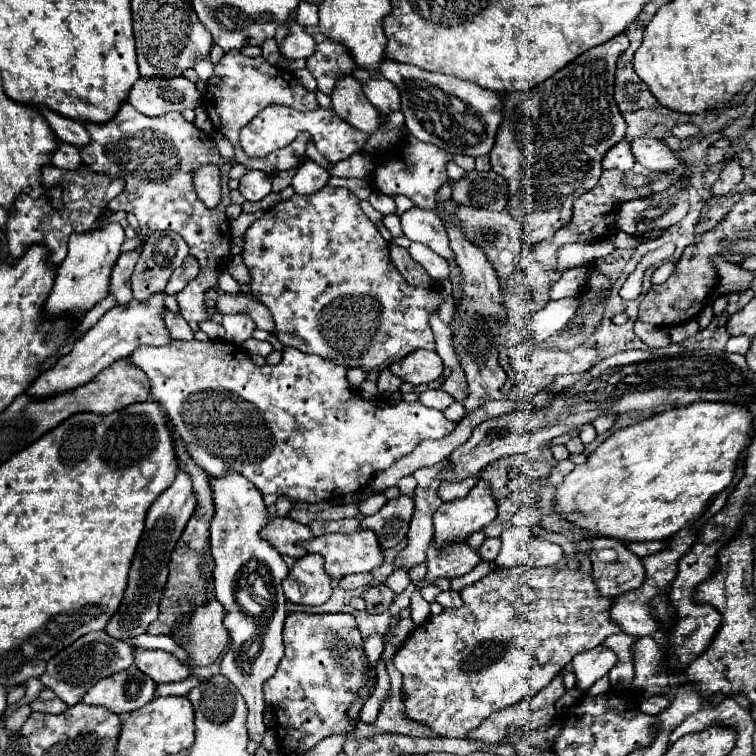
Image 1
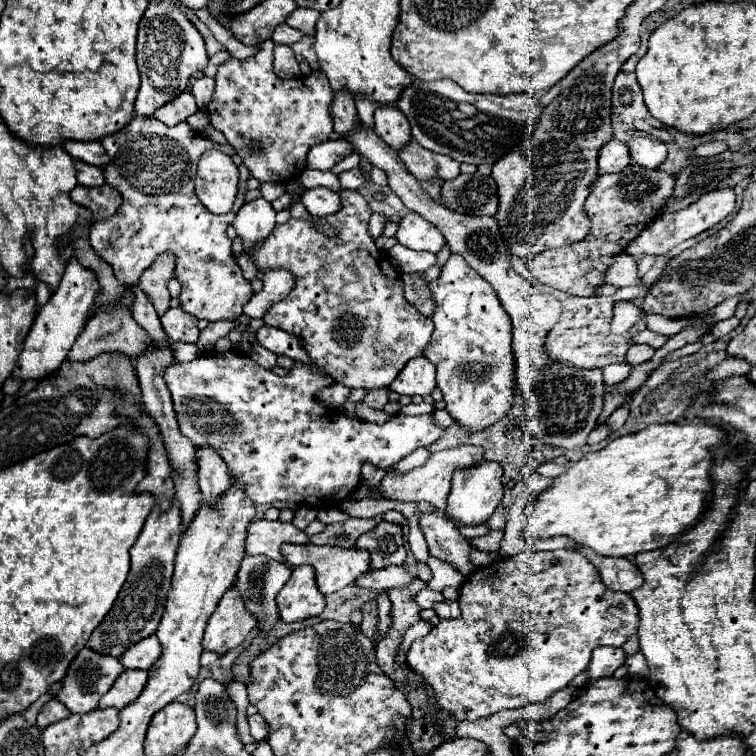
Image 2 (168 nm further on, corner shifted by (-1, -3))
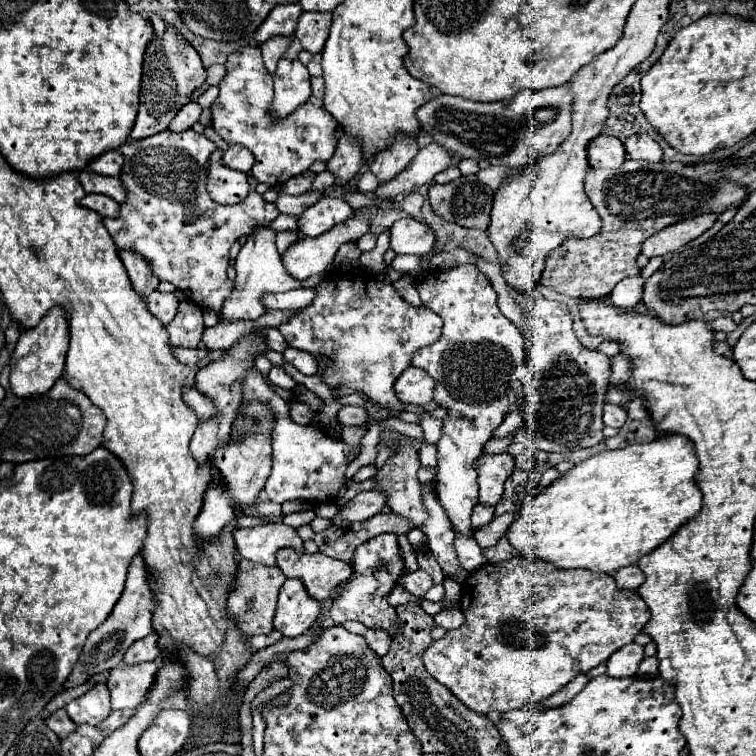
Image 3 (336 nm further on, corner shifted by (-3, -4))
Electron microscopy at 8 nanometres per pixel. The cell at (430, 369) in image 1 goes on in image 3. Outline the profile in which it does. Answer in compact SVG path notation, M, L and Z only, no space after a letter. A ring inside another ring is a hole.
M414 366L404 370L400 378L394 384L394 392L400 402L404 404L414 404L414 406L424 406L432 402L434 394L434 380L424 372Z

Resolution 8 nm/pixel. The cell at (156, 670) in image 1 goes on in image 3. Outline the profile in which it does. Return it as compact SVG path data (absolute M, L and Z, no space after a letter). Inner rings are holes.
M148 634L146 638L134 642L126 654L124 654L124 664L132 666L132 664L142 664L142 662L150 662L156 660L160 656L158 652L158 634Z

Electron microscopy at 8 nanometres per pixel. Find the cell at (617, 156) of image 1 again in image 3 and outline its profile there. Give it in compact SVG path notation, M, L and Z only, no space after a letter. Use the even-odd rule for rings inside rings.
M600 134L588 144L588 164L592 168L618 168L626 160L622 140Z

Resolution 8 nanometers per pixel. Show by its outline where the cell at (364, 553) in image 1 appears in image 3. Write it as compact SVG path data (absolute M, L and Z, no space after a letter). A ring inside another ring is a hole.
M282 548L276 554L276 564L286 578L302 580L308 594L318 602L328 600L332 592L352 576L350 564L334 560L322 552L296 554L290 548Z

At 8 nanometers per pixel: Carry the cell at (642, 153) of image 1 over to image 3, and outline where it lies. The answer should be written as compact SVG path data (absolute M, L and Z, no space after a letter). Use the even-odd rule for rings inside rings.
M634 134L624 142L628 158L634 160L646 160L646 162L660 162L662 160L662 148L660 144L650 138L648 134Z

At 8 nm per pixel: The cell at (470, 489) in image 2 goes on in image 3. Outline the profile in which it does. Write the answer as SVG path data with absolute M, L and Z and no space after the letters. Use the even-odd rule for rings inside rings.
M508 452L502 454L484 454L474 464L478 472L480 486L480 502L496 506L504 492L504 482L510 478L514 470L514 458Z

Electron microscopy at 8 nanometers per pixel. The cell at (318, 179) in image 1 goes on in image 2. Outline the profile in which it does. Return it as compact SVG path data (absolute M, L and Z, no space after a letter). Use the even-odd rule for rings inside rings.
M328 187L306 189L302 193L302 203L308 209L308 213L316 215L316 217L324 217L324 215L336 213L340 209L340 197L338 197L338 193L334 193Z

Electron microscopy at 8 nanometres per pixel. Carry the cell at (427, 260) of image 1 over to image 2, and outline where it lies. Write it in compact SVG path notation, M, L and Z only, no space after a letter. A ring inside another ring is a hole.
M396 243L390 251L388 251L390 263L400 271L400 273L416 273L416 271L426 271L432 265L436 265L436 255L428 253L428 251L414 251L408 249L400 243Z

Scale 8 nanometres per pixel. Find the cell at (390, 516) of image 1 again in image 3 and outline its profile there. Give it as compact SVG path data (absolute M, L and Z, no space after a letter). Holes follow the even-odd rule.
M382 534L358 546L354 564L352 564L354 574L346 584L342 584L342 588L336 590L336 598L330 608L330 618L334 620L334 624L342 624L346 620L358 620L366 628L388 632L390 638L400 634L400 622L396 618L396 610L386 600L386 594L390 594L390 590L396 586L404 570L402 556L398 554L400 554L400 546L394 534Z

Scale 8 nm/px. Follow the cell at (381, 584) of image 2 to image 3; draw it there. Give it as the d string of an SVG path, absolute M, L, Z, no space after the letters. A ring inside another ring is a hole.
M422 570L404 574L404 576L400 578L400 582L404 584L404 588L406 588L408 592L412 592L414 596L420 596L420 598L424 598L424 594L434 586L432 576L426 574L426 572L422 572Z

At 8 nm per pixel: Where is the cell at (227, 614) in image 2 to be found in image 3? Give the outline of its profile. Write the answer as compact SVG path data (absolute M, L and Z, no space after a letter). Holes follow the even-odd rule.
M240 560L238 566L238 578L234 592L228 598L230 612L238 618L238 626L244 634L270 634L274 630L272 620L276 612L276 602L278 602L278 590L282 588L286 576L278 566L262 566L250 560ZM248 600L252 600L252 608L248 608Z

